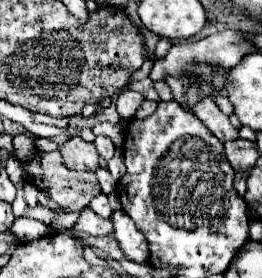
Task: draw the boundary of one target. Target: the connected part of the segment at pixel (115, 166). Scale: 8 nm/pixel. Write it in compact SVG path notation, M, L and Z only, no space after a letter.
M117 150L115 156L107 162L107 170L111 172L111 176L113 176L115 182L125 174L125 164L123 164L123 152L121 150Z

